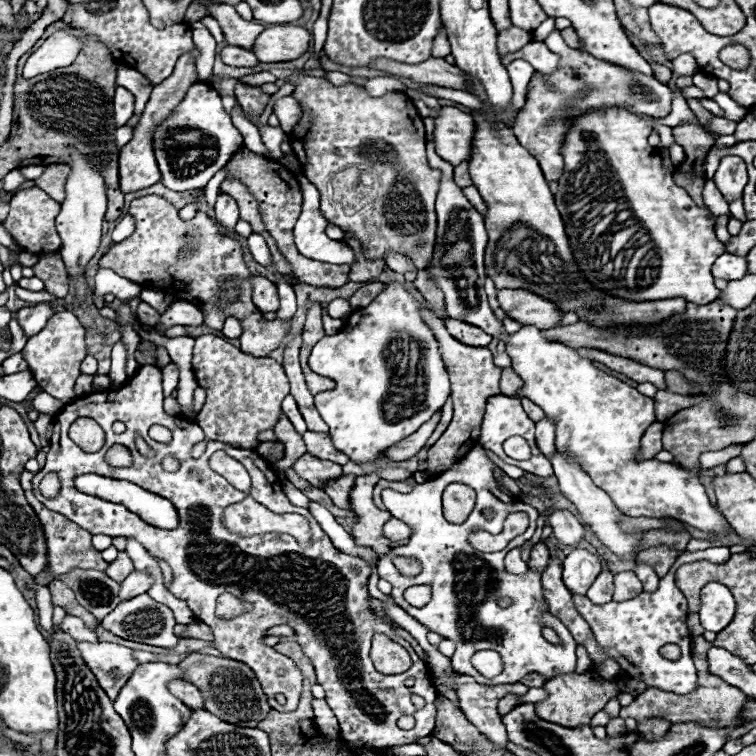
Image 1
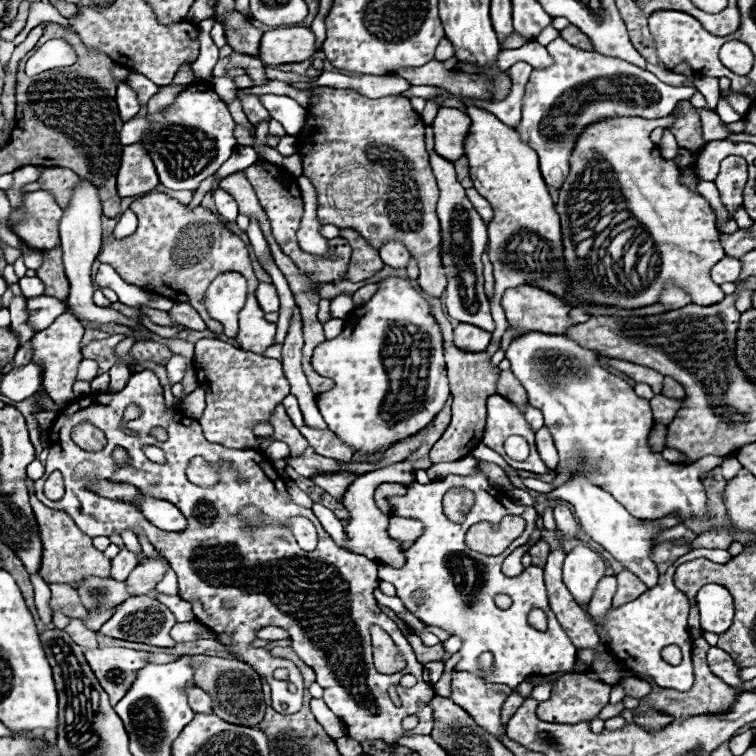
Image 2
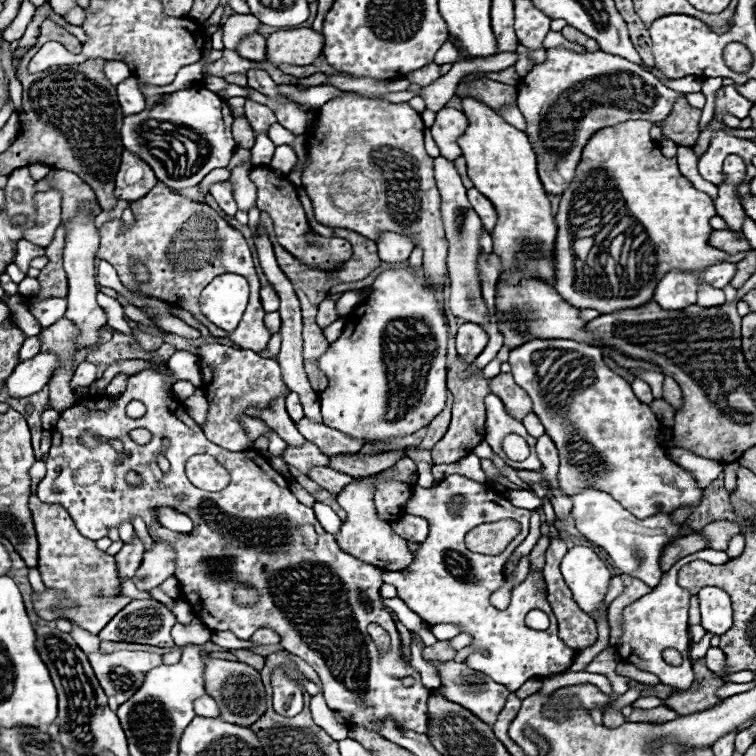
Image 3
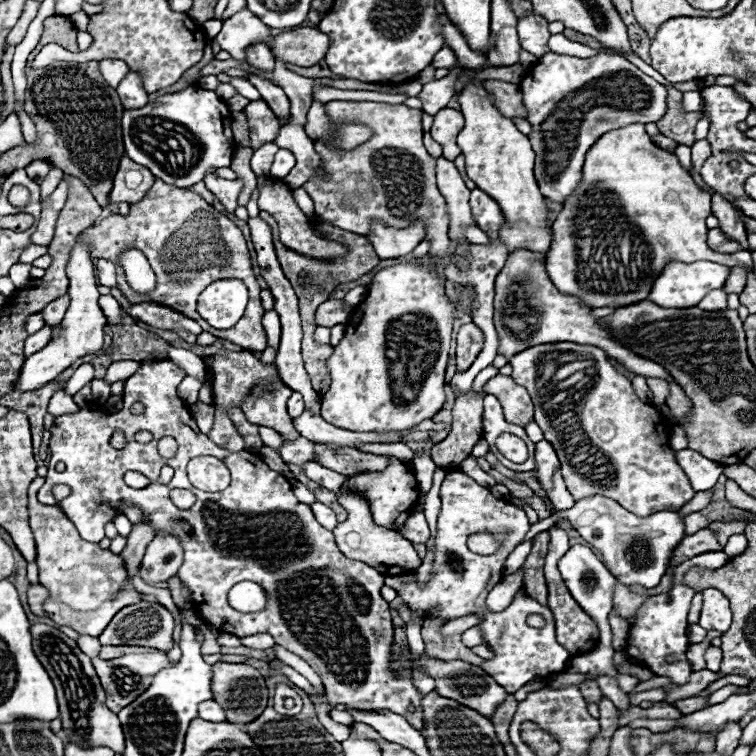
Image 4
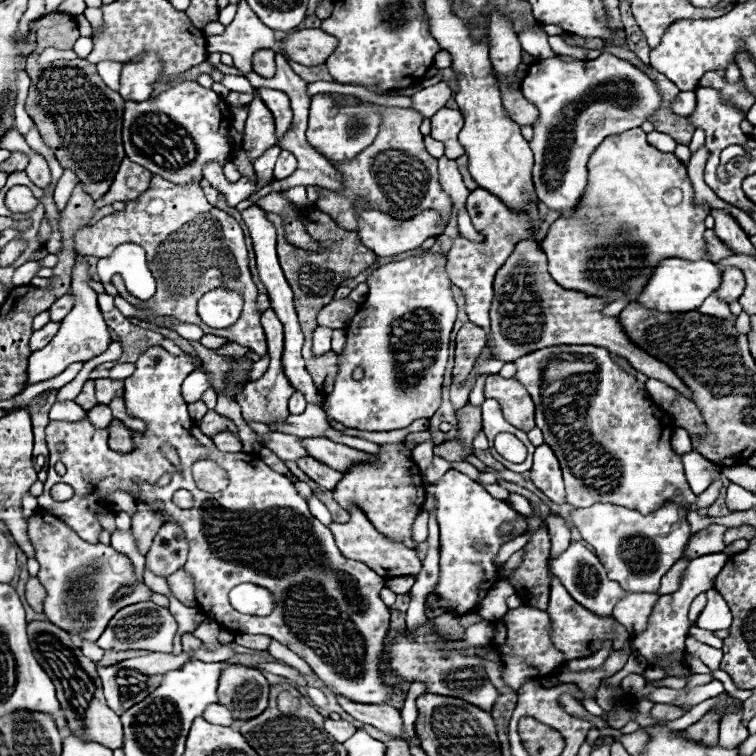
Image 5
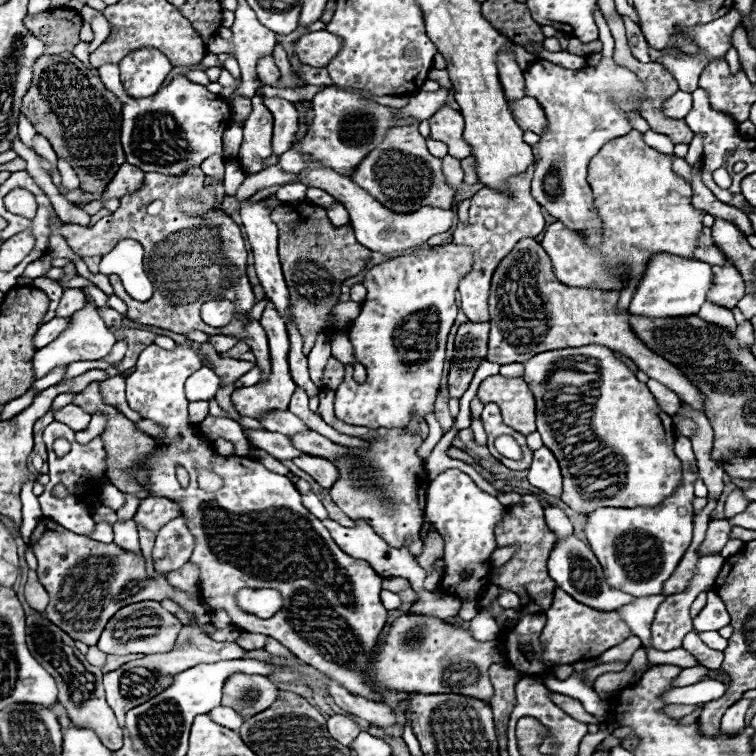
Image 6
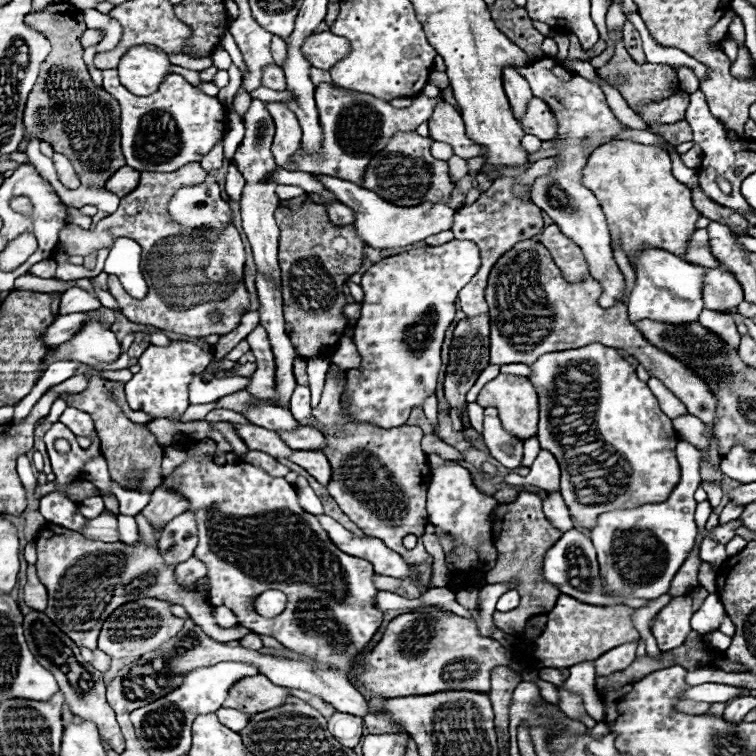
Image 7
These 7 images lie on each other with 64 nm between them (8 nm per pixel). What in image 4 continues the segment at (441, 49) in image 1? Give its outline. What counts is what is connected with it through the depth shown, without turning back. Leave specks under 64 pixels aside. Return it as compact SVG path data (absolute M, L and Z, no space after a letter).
M444 46L436 56L434 56L434 60L432 60L432 66L436 66L436 68L452 68L456 64L456 56L454 56L454 52L448 48L448 46Z

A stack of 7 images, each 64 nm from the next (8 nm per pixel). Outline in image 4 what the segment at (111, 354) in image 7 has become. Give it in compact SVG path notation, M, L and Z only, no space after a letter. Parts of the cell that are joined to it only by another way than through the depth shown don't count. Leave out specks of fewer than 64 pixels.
M76 242L70 262L66 266L68 278L70 278L70 288L68 296L72 298L70 308L60 324L60 334L50 340L50 344L44 350L38 350L36 354L28 356L24 362L24 368L20 372L20 380L16 382L16 390L20 392L32 392L40 388L42 384L54 380L60 376L66 368L70 368L78 358L88 356L88 354L98 354L104 348L104 328L106 328L106 316L102 314L98 306L98 290L96 290L96 274L94 274L94 264L90 260L90 254L84 244Z

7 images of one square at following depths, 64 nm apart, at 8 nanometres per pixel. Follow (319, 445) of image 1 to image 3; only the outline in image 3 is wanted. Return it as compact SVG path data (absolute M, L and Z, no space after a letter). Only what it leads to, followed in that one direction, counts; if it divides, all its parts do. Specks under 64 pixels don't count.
M306 416L300 422L296 422L296 426L308 442L314 442L320 448L320 452L328 456L354 454L354 452L360 452L360 448L364 446L364 442L360 442L358 438L348 438L348 434L340 434L340 430L332 430L330 426L312 422Z

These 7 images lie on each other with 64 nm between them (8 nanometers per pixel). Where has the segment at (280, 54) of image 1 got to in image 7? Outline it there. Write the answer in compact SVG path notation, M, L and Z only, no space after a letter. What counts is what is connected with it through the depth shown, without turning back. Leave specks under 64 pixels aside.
M322 32L306 38L302 52L312 62L312 66L320 70L330 70L340 58L348 56L350 42L332 32Z

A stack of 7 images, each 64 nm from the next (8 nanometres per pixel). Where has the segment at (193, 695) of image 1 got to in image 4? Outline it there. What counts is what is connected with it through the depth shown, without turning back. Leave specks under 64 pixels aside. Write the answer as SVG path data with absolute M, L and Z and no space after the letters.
M208 700L208 702L202 702L200 708L198 708L198 716L208 720L208 722L226 722L226 714L224 714L224 708L218 706L214 700Z

